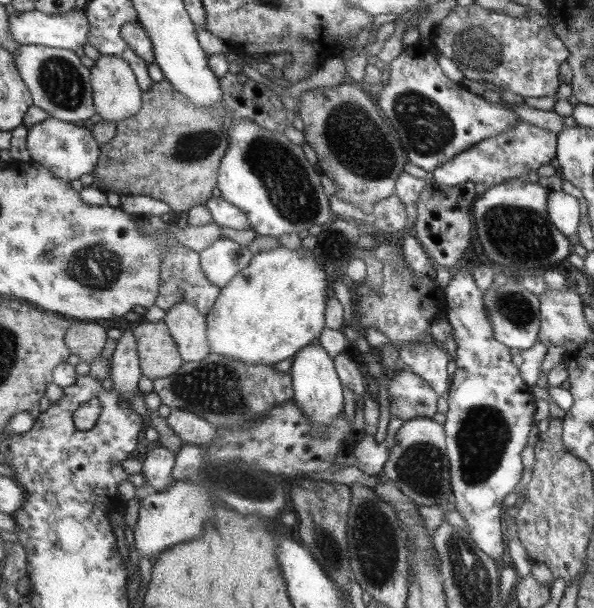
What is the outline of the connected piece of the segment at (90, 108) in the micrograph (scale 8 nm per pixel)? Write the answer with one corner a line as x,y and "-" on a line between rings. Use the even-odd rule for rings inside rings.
21,46
16,56
17,66
27,87
33,92
35,105
49,112
51,117
64,122
79,122
93,118
97,113
93,70
81,62
73,50
49,46

